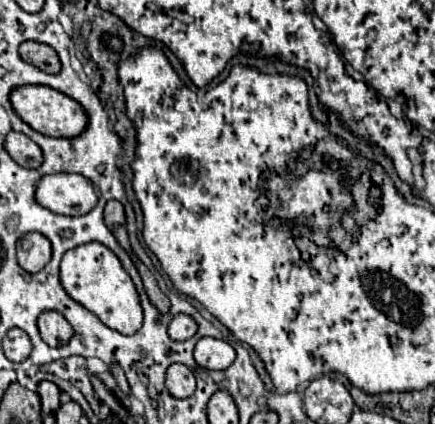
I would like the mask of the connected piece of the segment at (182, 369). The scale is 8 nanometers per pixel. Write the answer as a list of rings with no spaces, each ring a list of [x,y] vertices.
[[[170,364],[166,372],[166,388],[176,398],[188,398],[196,388],[194,372],[186,364]]]

